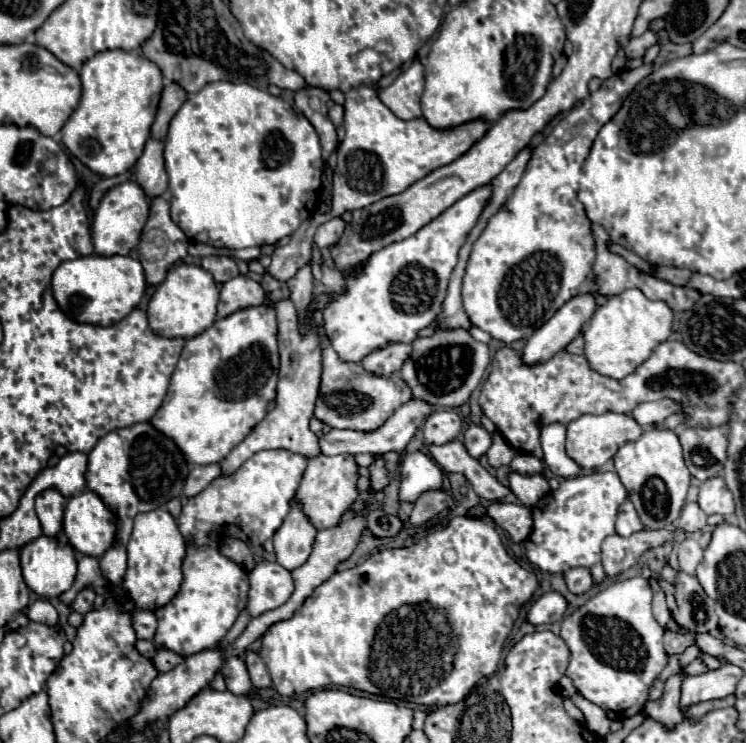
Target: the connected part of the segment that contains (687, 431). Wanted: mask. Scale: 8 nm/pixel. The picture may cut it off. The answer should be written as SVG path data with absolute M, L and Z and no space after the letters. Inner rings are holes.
M683 426L679 430L679 442L683 446L685 466L691 476L701 482L719 476L727 458L725 428L695 428Z

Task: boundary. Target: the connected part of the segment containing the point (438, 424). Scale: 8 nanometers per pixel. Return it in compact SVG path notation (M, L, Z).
M435 410L431 418L423 424L423 434L427 444L445 444L461 432L461 418L453 410Z

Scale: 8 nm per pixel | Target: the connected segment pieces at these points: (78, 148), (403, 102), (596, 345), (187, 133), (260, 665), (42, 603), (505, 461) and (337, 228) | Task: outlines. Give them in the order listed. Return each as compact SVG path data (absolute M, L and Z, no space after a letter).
M105 50L89 58L79 76L83 94L77 110L61 128L61 142L93 172L101 176L119 176L131 170L143 154L159 106L163 74L151 60L137 52Z
M415 60L399 78L379 92L381 102L401 120L413 120L421 116L419 98L423 92L423 66Z
M625 290L623 294L611 296L603 306L597 308L593 318L587 322L585 356L593 370L603 376L623 378L631 374L641 362L649 358L653 348L671 336L673 310L663 300L649 300L641 290Z
M221 80L191 94L173 116L165 138L165 169L169 174L171 220L187 238L215 248L239 250L265 246L269 238L275 244L295 232L301 224L301 206L303 220L313 214L319 202L323 158L315 128L291 104L249 84Z
M247 652L247 654L245 654L245 664L247 664L249 676L251 676L251 682L253 682L255 688L267 688L267 686L271 686L271 676L269 676L267 666L265 666L265 662L261 660L259 654Z
M37 600L27 608L27 618L33 622L41 622L47 626L55 626L59 616L57 610L53 608L53 604L49 600Z
M499 432L493 434L493 444L491 448L487 450L487 460L493 468L499 468L499 466L509 466L513 456L515 456L515 450L511 450L511 446L507 446L507 442L503 440L503 436Z
M333 218L325 224L321 224L315 232L315 244L319 248L329 248L333 244L339 242L339 238L343 236L343 230L345 230L345 224L341 218Z

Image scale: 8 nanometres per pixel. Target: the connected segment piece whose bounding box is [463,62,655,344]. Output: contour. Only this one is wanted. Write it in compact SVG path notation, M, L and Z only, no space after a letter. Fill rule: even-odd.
M651 62L607 78L597 92L591 92L589 98L561 116L559 124L535 148L521 182L473 244L463 276L463 308L473 326L511 344L529 338L569 298L579 294L579 286L591 274L595 262L591 220L575 196L581 164L601 126L619 112L625 96L653 68Z

